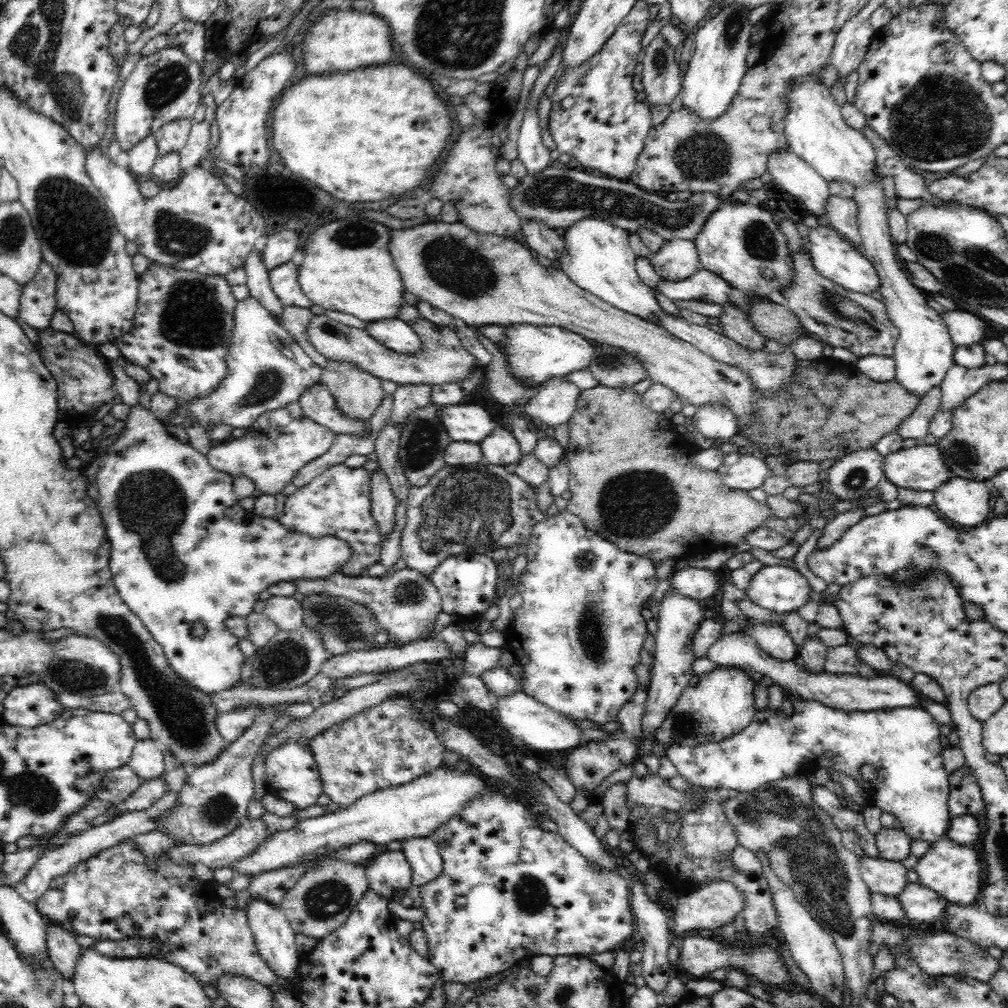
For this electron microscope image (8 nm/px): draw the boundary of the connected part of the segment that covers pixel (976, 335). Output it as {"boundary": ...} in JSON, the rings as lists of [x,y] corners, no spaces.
{"boundary":[[[958,308],[944,310],[940,315],[949,328],[955,346],[970,346],[980,342],[986,330],[986,324],[979,316],[960,311]]]}

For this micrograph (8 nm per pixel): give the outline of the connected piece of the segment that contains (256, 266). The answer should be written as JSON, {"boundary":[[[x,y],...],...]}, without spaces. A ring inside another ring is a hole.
{"boundary":[[[254,248],[243,266],[245,266],[246,285],[249,288],[251,297],[258,301],[258,304],[268,311],[268,315],[274,316],[274,319],[281,325],[281,314],[283,313],[284,305],[278,300],[276,293],[274,293],[268,282],[269,272],[264,267],[261,252]]]}

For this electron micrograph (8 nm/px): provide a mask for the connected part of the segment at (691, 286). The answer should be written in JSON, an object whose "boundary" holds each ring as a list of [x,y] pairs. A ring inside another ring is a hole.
{"boundary":[[[700,268],[684,280],[661,280],[656,290],[670,300],[698,300],[723,305],[729,300],[728,296],[732,294],[733,288],[717,274]]]}

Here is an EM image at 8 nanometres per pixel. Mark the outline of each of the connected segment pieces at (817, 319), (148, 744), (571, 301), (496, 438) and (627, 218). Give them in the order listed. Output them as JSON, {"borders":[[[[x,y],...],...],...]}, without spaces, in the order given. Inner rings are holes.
{"borders":[[[[800,246],[796,248],[793,257],[793,264],[795,268],[795,279],[789,289],[783,292],[786,298],[786,309],[792,311],[800,321],[800,325],[809,336],[818,338],[820,342],[828,344],[831,347],[847,348],[858,358],[868,356],[871,354],[878,354],[888,358],[893,356],[893,350],[896,341],[899,337],[899,328],[890,320],[887,313],[886,305],[872,297],[872,295],[860,294],[852,290],[846,290],[841,286],[836,286],[835,282],[825,279],[814,267],[812,255],[810,250]],[[826,293],[839,294],[844,298],[849,298],[863,306],[868,312],[871,313],[874,323],[866,325],[866,323],[852,323],[846,319],[840,319],[832,307],[828,306],[828,297]]],[[[138,739],[134,745],[128,765],[141,778],[142,782],[164,772],[164,751],[152,739]]],[[[433,220],[406,230],[392,230],[388,242],[388,253],[394,268],[400,274],[404,290],[414,294],[417,300],[429,302],[469,326],[479,328],[484,324],[503,327],[510,324],[532,324],[564,328],[592,344],[618,347],[626,354],[634,356],[642,363],[647,378],[650,378],[652,383],[667,386],[675,392],[679,400],[683,399],[696,407],[721,404],[729,408],[734,413],[739,428],[750,424],[756,416],[752,407],[753,382],[747,372],[714,360],[652,321],[613,307],[591,292],[577,287],[561,270],[540,266],[531,249],[515,238],[474,232],[459,220],[451,224]]],[[[497,424],[478,445],[483,454],[483,461],[487,463],[496,466],[519,463],[521,451],[518,441],[512,436],[512,431],[507,431]]],[[[555,164],[532,176],[518,178],[517,185],[508,189],[508,205],[518,215],[520,222],[536,221],[546,227],[563,231],[576,220],[586,216],[596,216],[634,233],[638,226],[656,231],[664,240],[689,240],[694,242],[708,217],[726,203],[726,198],[715,192],[694,192],[688,199],[670,202],[663,195],[646,192],[634,183],[621,181],[614,177],[601,177],[590,172],[566,166],[558,168]]]]}

